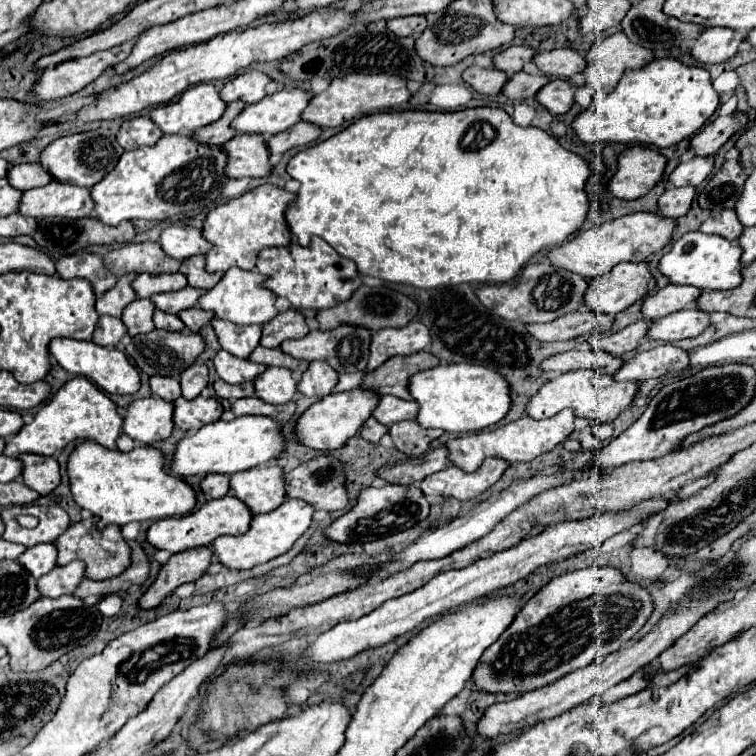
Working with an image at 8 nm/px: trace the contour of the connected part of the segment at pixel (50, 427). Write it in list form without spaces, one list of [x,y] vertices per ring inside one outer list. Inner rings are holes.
[[[73,377],[35,413],[29,425],[23,425],[13,439],[5,439],[3,453],[7,457],[17,457],[21,453],[55,457],[67,443],[75,439],[93,439],[107,449],[115,449],[115,441],[121,435],[121,425],[123,417],[117,413],[113,401],[109,401],[109,397],[85,377]]]

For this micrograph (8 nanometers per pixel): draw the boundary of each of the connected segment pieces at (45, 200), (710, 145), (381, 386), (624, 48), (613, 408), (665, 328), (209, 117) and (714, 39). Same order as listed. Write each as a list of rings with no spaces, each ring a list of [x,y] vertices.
[[[51,181],[45,187],[29,189],[19,201],[17,213],[33,219],[45,217],[65,217],[81,219],[91,211],[89,189],[79,189],[77,185]]]
[[[733,113],[729,117],[715,117],[707,123],[689,143],[689,149],[697,157],[711,157],[719,151],[721,145],[741,127],[747,125],[747,117],[743,113]]]
[[[415,353],[411,357],[391,357],[391,361],[385,361],[381,367],[367,371],[361,381],[361,389],[371,389],[377,395],[393,395],[399,399],[409,401],[411,395],[407,393],[407,377],[411,373],[429,369],[439,365],[437,357],[431,357],[431,353]]]
[[[623,33],[593,43],[585,55],[585,86],[591,89],[613,89],[625,69],[639,69],[653,61],[653,53],[631,43]]]
[[[579,369],[579,371],[569,371],[569,373],[559,375],[557,379],[547,381],[529,399],[525,413],[531,419],[547,419],[547,417],[553,417],[555,413],[559,413],[561,409],[569,407],[569,409],[573,409],[575,417],[585,417],[585,419],[595,421],[595,423],[609,423],[631,405],[635,393],[637,393],[637,383],[633,383],[633,381],[617,383],[617,381],[611,381],[609,375]]]
[[[687,307],[681,309],[679,313],[671,313],[667,317],[661,317],[659,321],[653,321],[653,325],[647,331],[647,337],[655,341],[673,343],[679,339],[697,337],[699,333],[705,331],[707,325],[709,325],[707,313],[699,313],[699,309],[695,307]]]
[[[199,83],[189,87],[177,103],[173,101],[151,109],[149,117],[167,135],[189,135],[191,131],[217,121],[225,107],[227,105],[219,99],[217,89],[211,83]]]
[[[723,27],[703,29],[695,45],[689,49],[689,53],[699,63],[723,63],[737,53],[737,47],[743,39],[745,39],[743,31]]]

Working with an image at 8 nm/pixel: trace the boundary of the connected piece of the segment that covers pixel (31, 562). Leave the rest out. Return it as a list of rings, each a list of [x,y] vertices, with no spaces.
[[[39,543],[35,547],[29,547],[23,555],[17,559],[35,579],[49,573],[55,567],[57,561],[57,547],[53,543]]]

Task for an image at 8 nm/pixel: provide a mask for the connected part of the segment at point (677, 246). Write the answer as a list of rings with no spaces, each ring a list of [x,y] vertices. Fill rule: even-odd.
[[[689,231],[681,235],[673,243],[673,247],[661,257],[657,269],[661,275],[669,279],[673,285],[693,285],[697,289],[709,289],[709,291],[723,291],[723,289],[735,289],[741,281],[741,265],[739,265],[739,245],[733,241],[723,241],[723,237],[705,235],[699,231]]]

